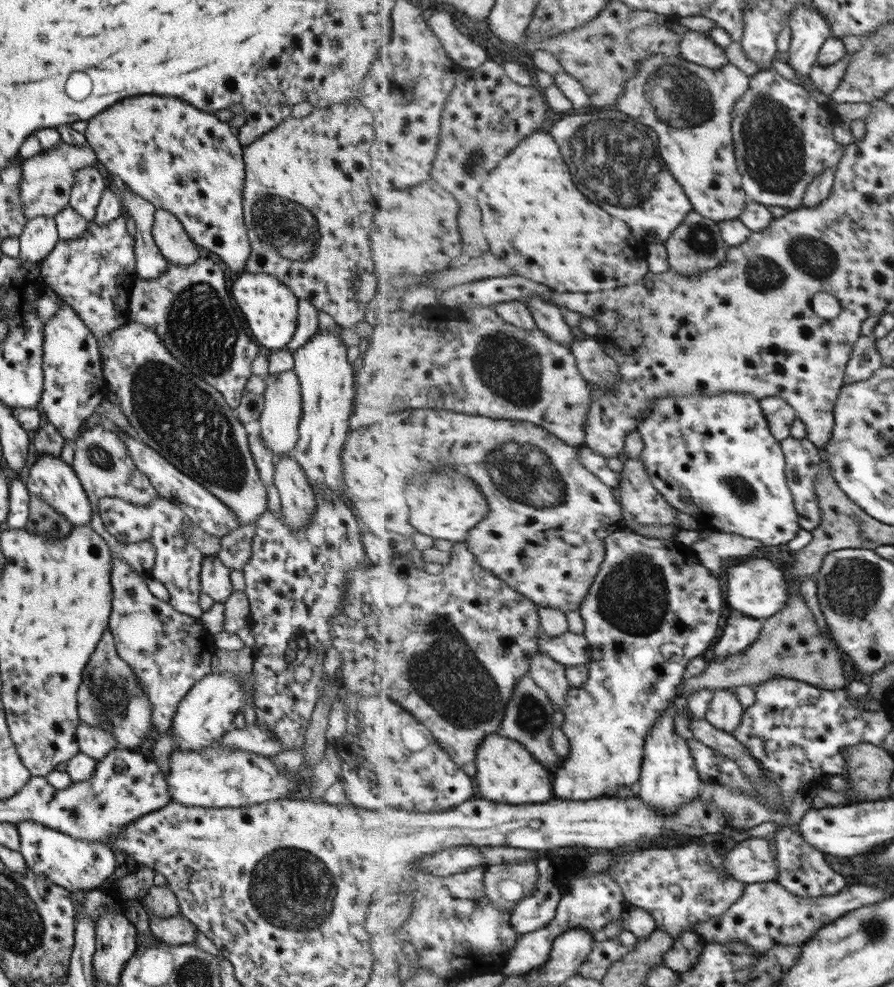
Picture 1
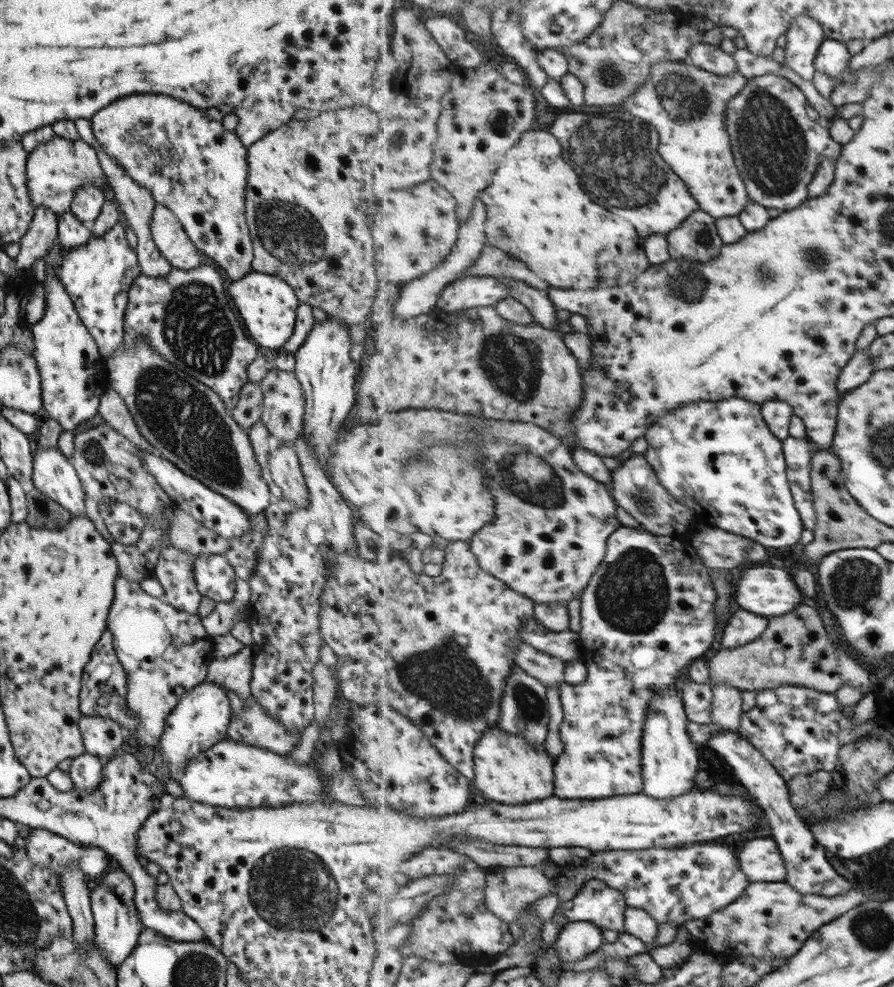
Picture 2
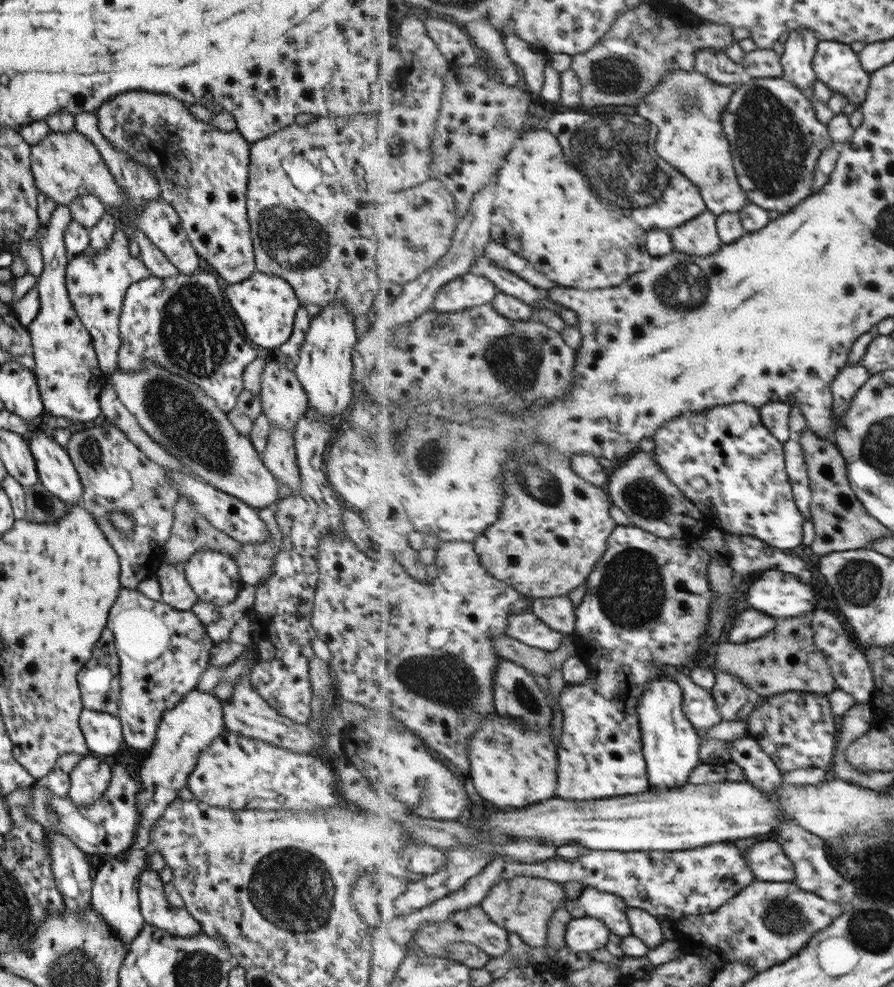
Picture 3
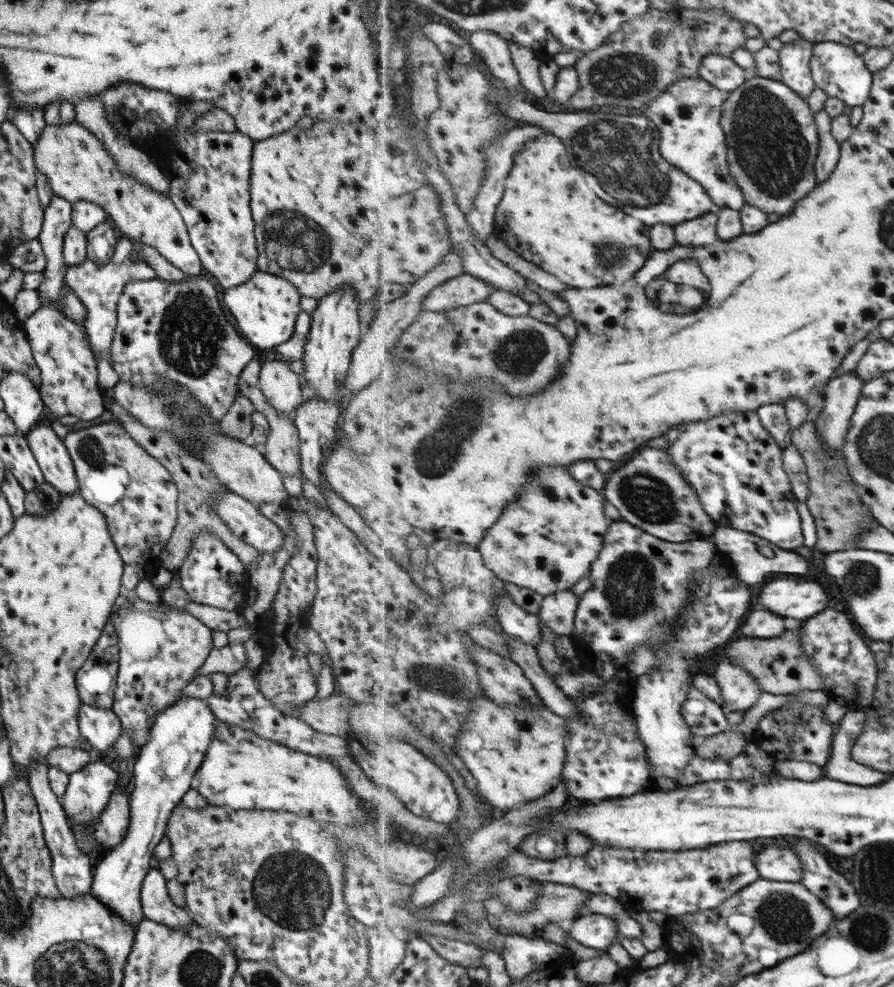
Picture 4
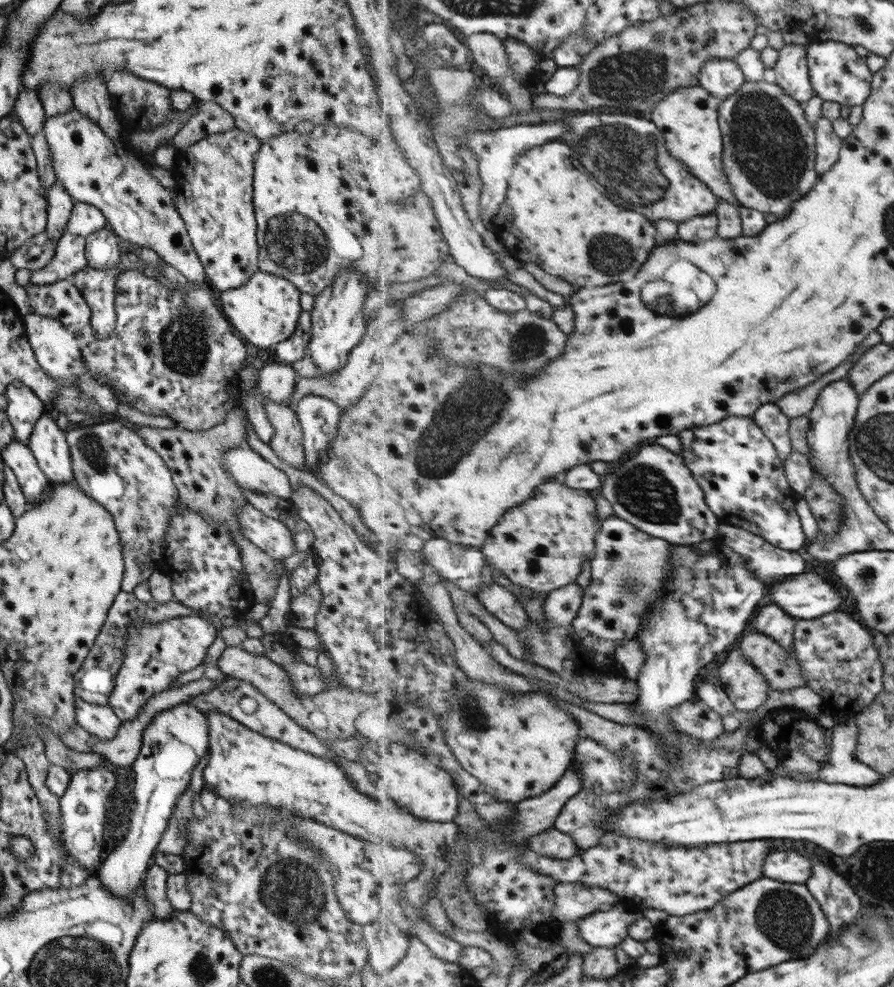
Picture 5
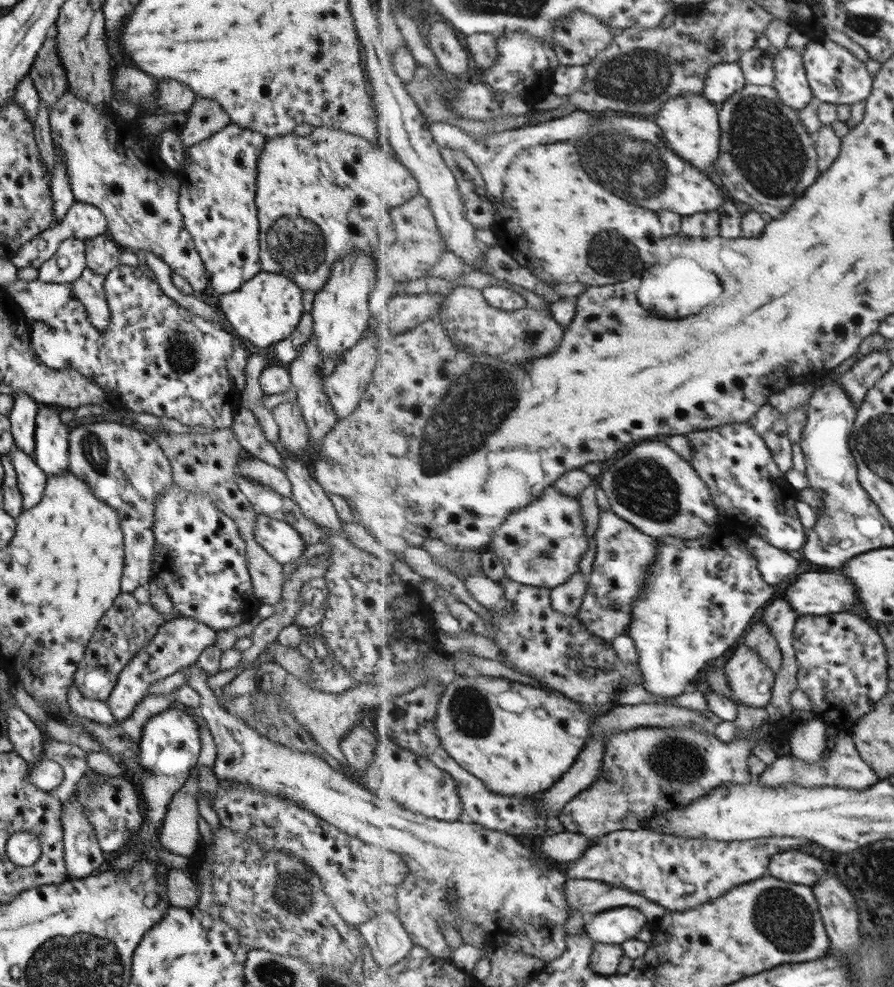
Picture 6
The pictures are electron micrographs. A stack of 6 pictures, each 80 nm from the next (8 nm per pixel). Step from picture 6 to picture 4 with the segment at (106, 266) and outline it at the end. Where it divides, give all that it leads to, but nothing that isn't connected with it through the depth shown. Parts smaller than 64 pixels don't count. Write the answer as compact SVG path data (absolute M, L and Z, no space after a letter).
M101 222L86 232L86 258L95 264L107 264L114 251L115 232L109 222Z

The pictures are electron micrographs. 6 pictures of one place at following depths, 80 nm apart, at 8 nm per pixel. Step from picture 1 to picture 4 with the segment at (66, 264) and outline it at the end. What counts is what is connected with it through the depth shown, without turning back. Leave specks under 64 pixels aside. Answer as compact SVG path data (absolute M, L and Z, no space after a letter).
M119 237L115 241L113 254L107 264L95 264L86 258L82 263L70 266L64 272L64 283L84 306L83 331L86 333L96 360L97 385L103 390L111 390L118 382L118 377L113 373L113 368L109 363L109 348L111 348L116 327L116 304L122 293L123 285L130 280L156 278L155 271L149 265L139 260L131 261L129 259L129 254L134 248L137 248L136 243L130 239Z

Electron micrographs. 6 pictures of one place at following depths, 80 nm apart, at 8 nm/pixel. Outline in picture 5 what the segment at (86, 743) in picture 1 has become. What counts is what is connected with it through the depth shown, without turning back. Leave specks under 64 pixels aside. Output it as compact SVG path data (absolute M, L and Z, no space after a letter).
M79 697L74 698L74 722L101 740L111 740L121 723L108 705L89 704Z

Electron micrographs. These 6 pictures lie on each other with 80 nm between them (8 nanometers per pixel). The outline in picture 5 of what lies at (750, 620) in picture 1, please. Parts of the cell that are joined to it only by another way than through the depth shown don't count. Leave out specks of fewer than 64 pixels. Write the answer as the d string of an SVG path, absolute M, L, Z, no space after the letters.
M778 604L764 605L755 617L753 632L761 632L765 636L774 638L786 648L794 646L794 631L796 620Z

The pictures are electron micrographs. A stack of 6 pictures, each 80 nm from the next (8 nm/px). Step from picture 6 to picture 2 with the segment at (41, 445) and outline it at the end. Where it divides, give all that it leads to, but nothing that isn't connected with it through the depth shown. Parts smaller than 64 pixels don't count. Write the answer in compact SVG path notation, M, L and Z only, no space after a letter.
M34 444L36 450L32 456L32 475L28 485L32 485L41 494L59 503L69 513L69 517L85 517L84 493L80 481L77 479L76 470L58 448Z

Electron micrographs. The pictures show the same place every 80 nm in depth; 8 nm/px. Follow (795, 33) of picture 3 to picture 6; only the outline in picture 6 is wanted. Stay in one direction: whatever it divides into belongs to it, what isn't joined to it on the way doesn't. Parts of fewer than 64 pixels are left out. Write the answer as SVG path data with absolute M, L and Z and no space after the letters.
M785 47L774 58L776 79L772 84L782 97L782 101L791 108L803 110L815 99L807 76L803 49Z

